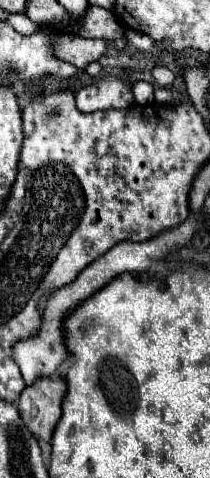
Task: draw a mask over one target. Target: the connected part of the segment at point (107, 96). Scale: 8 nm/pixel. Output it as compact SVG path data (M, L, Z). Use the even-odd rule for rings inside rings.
M105 75L97 83L81 89L75 99L77 109L83 113L101 109L123 109L133 103L133 95L129 95L129 83L113 75Z

